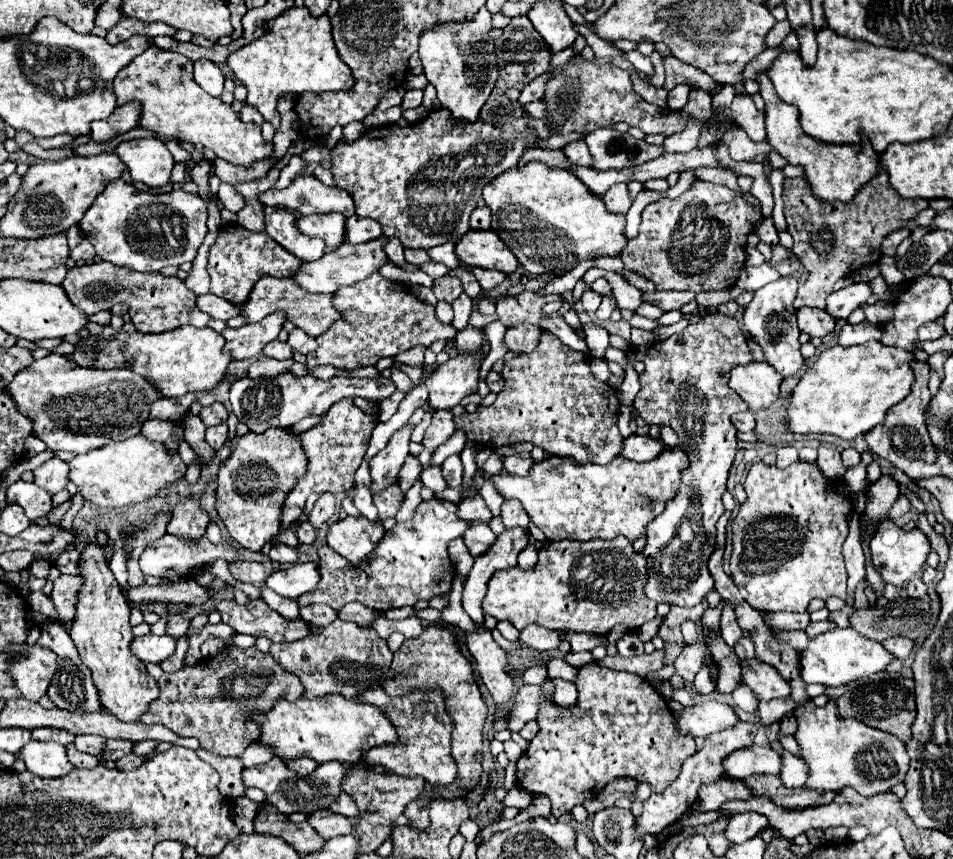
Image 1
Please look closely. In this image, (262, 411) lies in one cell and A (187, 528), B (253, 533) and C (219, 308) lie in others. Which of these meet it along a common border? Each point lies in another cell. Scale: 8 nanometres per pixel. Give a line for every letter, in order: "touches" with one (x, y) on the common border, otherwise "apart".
A: apart
B: touches (269, 427)
C: apart

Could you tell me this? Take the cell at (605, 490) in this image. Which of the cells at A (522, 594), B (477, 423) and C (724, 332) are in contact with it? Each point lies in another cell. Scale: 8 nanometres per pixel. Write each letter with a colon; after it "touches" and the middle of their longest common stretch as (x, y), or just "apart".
A: touches (593, 538)
B: touches (583, 463)
C: touches (675, 493)

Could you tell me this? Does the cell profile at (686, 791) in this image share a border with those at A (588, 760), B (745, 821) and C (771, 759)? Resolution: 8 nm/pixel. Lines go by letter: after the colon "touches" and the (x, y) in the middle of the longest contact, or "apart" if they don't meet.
A: touches (678, 774)
B: apart
C: touches (732, 752)

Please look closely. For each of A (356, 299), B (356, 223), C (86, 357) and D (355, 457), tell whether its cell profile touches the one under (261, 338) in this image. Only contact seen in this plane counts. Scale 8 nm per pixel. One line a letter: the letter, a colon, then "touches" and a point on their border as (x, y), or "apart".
A: apart
B: apart
C: touches (224, 346)
D: apart

